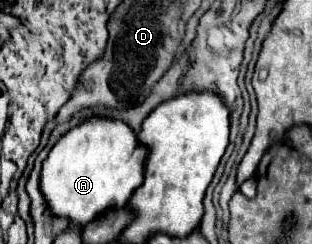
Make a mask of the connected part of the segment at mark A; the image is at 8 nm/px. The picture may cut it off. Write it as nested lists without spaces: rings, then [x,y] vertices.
[[[92,118],[64,134],[50,150],[40,172],[40,192],[52,216],[86,226],[108,210],[124,208],[144,180],[146,148],[118,120]]]

